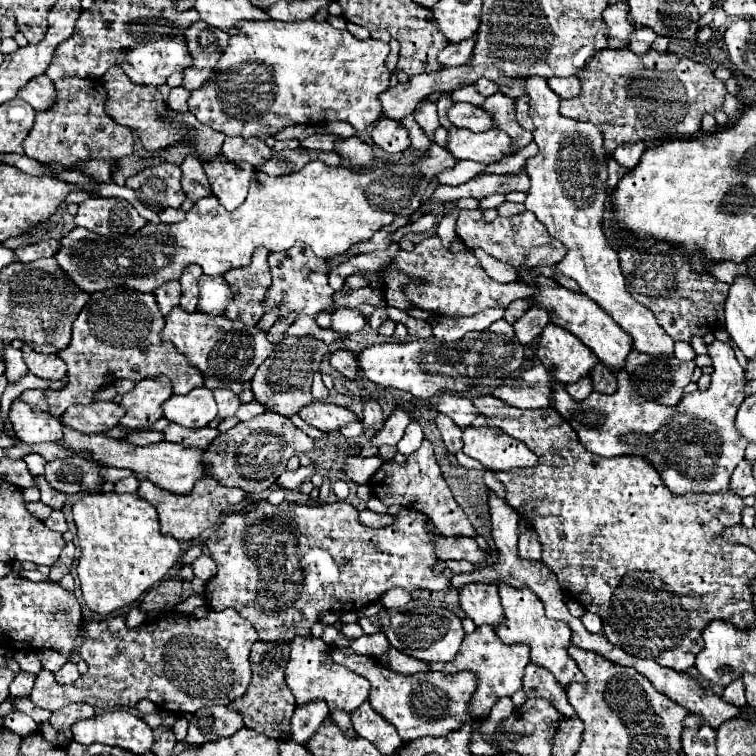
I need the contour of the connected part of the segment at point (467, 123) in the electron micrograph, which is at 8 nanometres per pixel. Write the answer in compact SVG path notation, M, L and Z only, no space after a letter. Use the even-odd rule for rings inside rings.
M453 104L449 108L449 120L457 128L469 128L473 132L487 132L495 128L495 122L487 110L473 104Z

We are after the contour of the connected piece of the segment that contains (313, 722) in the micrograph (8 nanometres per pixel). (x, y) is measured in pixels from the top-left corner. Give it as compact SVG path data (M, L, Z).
M321 702L297 706L291 718L291 738L297 744L307 744L317 734L317 730L321 728L327 716L329 716L329 708L325 708L325 704Z

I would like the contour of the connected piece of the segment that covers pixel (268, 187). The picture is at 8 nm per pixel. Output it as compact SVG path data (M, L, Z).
M431 144L427 154L417 164L379 164L369 170L355 170L345 166L327 166L319 160L305 164L299 172L287 176L269 176L265 172L255 172L247 200L233 212L225 210L215 196L201 198L187 212L187 218L179 224L145 224L137 232L137 268L71 268L71 232L61 238L61 250L57 262L65 274L79 286L83 292L93 294L107 286L131 288L137 292L155 292L161 284L169 280L179 280L187 264L199 264L207 276L223 274L233 268L243 268L251 264L251 254L255 248L267 248L269 252L285 252L295 242L305 242L317 256L333 258L347 252L353 244L369 240L379 228L391 224L397 216L409 216L421 206L423 190L427 184L443 170L449 170L457 164L453 154L439 146Z

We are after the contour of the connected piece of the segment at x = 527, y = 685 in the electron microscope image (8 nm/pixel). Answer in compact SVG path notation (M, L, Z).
M529 664L525 668L523 692L527 694L527 698L545 698L545 700L549 700L553 704L553 708L557 708L557 712L563 714L563 716L575 716L575 710L567 702L565 688L561 688L557 684L557 680L553 680L553 674L549 670L541 668L541 666Z

